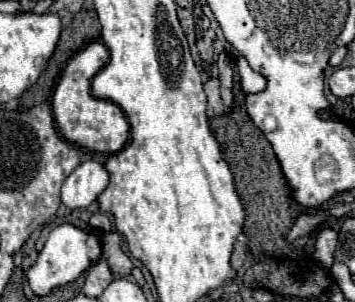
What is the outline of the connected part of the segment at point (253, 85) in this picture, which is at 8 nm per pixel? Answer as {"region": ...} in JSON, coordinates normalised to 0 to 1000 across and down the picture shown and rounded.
{"region":[[[670,195],[670,202],[665,202],[665,222],[670,222],[676,262],[682,262],[676,275],[682,275],[687,308],[732,308],[732,301],[749,295],[749,262],[744,262],[738,248],[715,242],[715,235],[699,222],[693,195]]]}

